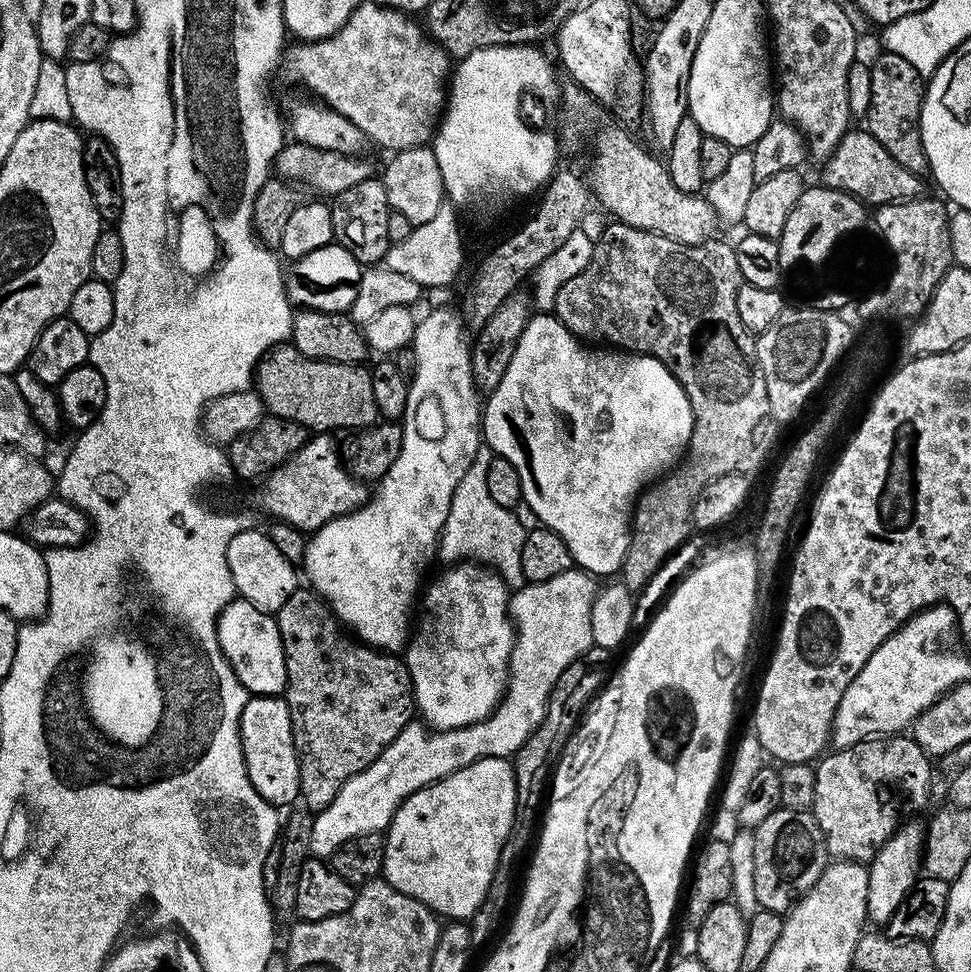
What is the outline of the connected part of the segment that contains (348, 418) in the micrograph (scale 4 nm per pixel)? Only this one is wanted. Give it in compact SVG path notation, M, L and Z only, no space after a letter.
M285 342L271 349L266 358L261 359L254 376L255 383L260 383L258 391L271 415L279 416L281 420L292 426L301 424L304 428L313 428L311 431L316 434L331 433L333 431L331 428L350 430L352 420L354 422L362 420L362 430L364 430L364 422L370 422L372 425L377 423L378 413L371 378L371 371L367 367L364 369L360 364L339 364L333 360L308 362L308 357L302 358L302 353L291 342Z

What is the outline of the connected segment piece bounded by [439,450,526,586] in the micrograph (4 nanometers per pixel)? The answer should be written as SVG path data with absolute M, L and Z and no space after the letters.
M484 450L477 451L471 457L466 473L466 478L461 478L452 495L448 517L444 523L444 531L440 537L439 551L448 556L463 558L466 554L474 554L474 562L477 558L486 558L486 566L490 561L500 562L495 571L498 574L506 574L503 583L508 586L516 586L524 580L520 555L522 554L522 542L526 531L525 525L520 525L520 520L511 512L512 508L505 506L498 510L490 497L494 494L486 494L490 487L488 481L488 456Z

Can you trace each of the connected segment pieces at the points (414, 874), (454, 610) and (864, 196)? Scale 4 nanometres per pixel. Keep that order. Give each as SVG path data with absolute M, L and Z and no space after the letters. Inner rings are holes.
M491 756L482 758L470 766L466 766L457 772L451 772L446 778L418 790L410 798L404 800L404 805L397 810L392 823L386 829L386 839L384 842L384 863L382 865L383 879L389 881L400 892L405 892L408 896L413 896L415 900L421 900L428 905L433 912L444 918L451 918L456 922L464 922L471 918L480 908L480 903L488 896L488 891L492 885L492 879L496 873L496 867L500 861L500 851L508 840L508 833L512 830L512 820L516 816L516 784L515 774L512 765L503 756Z
M472 562L457 564L457 568L446 569L432 585L427 585L422 608L424 604L428 613L421 624L419 621L418 631L403 653L403 663L412 675L417 709L424 711L423 719L436 730L465 728L492 711L502 688L502 660L495 656L495 628L500 628L504 646L511 645L514 639L514 625L506 618L505 601L500 601L492 585L493 573ZM436 696L448 712L435 712Z
M849 130L845 132L841 142L846 142L846 152L839 152L837 148L832 151L832 155L827 157L824 172L828 175L827 183L834 188L841 188L843 192L849 192L851 196L855 196L857 201L873 200L873 205L890 204L898 200L906 200L916 198L921 195L920 179L917 173L906 170L897 162L893 156L885 150L882 142L878 142L878 138L874 138L867 130Z

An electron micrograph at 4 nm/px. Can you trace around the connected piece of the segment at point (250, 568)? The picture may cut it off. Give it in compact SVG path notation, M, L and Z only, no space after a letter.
M249 530L238 532L230 539L228 564L233 584L243 599L249 600L263 612L275 614L298 591L298 568L284 557L284 552L264 532Z

